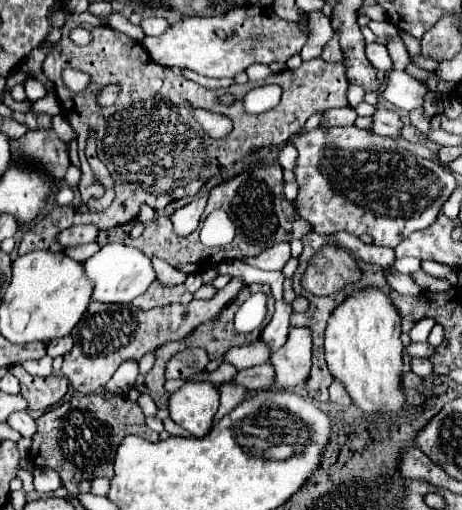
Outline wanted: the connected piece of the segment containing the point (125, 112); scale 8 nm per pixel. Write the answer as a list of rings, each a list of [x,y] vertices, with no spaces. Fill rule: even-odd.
[[[67,22],[63,26],[63,38],[57,42],[55,50],[43,62],[43,74],[55,84],[57,96],[63,104],[63,114],[75,128],[75,132],[95,130],[97,156],[113,176],[115,200],[111,208],[103,212],[87,212],[85,206],[81,206],[79,210],[57,208],[49,212],[45,218],[41,218],[25,232],[19,244],[19,256],[33,250],[49,250],[49,252],[63,250],[57,244],[55,236],[73,224],[95,224],[101,230],[113,228],[137,218],[135,214],[143,202],[159,210],[173,200],[193,196],[211,176],[219,174],[219,166],[233,164],[235,160],[245,158],[249,152],[261,146],[285,144],[285,140],[293,132],[297,132],[311,114],[331,108],[343,108],[349,104],[347,102],[349,82],[345,78],[343,62],[323,62],[321,58],[313,58],[303,62],[297,70],[283,70],[271,78],[265,78],[263,84],[277,84],[283,88],[281,102],[275,110],[267,110],[255,116],[247,114],[241,102],[235,102],[231,106],[223,106],[219,102],[223,94],[233,94],[237,100],[243,98],[243,94],[249,88],[253,88],[253,82],[231,84],[225,90],[207,90],[187,80],[185,76],[155,64],[137,40],[131,40],[127,34],[119,30],[107,26],[105,28],[85,26],[93,34],[93,40],[87,46],[77,46],[69,38],[73,28],[75,28],[73,22]],[[65,68],[87,72],[91,76],[89,86],[83,92],[71,92],[61,78],[61,70]],[[109,84],[121,88],[117,102],[113,106],[99,106],[95,100],[95,86]],[[185,102],[229,116],[233,120],[233,130],[221,140],[209,138],[191,118],[191,114],[183,106]]]

